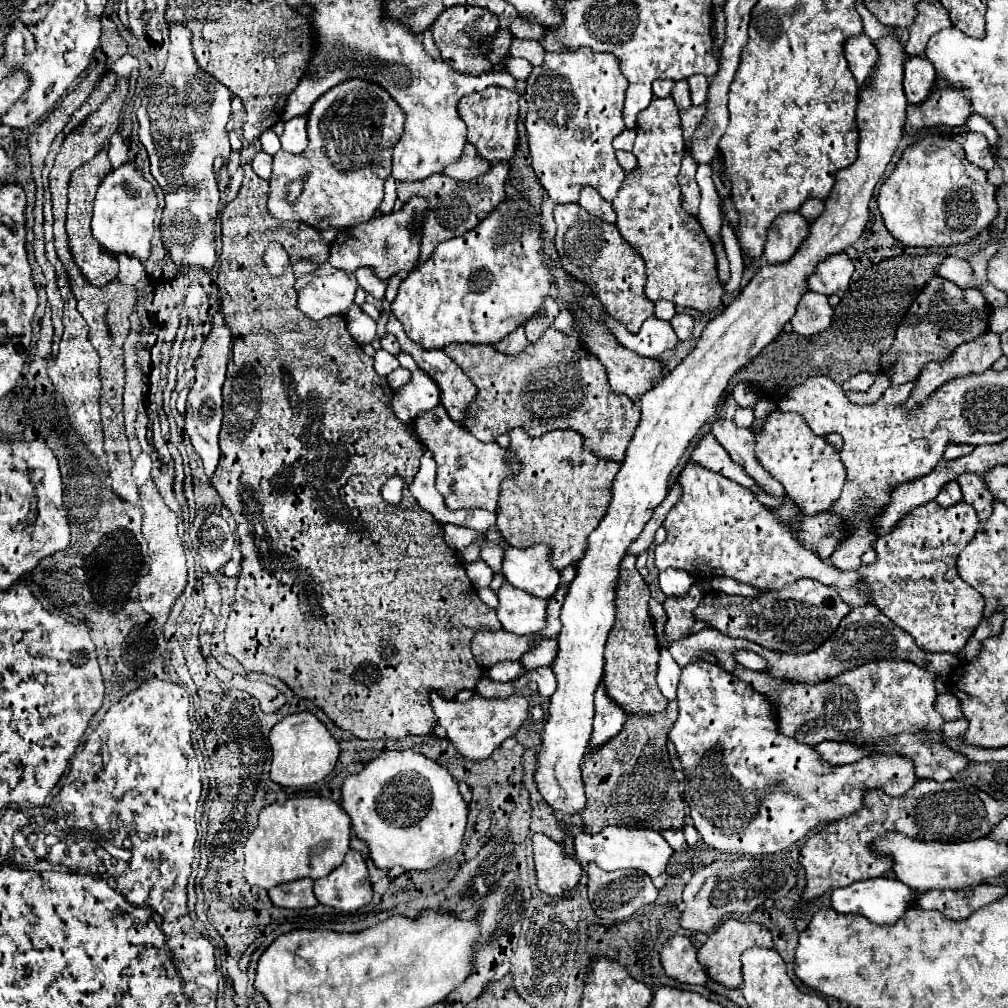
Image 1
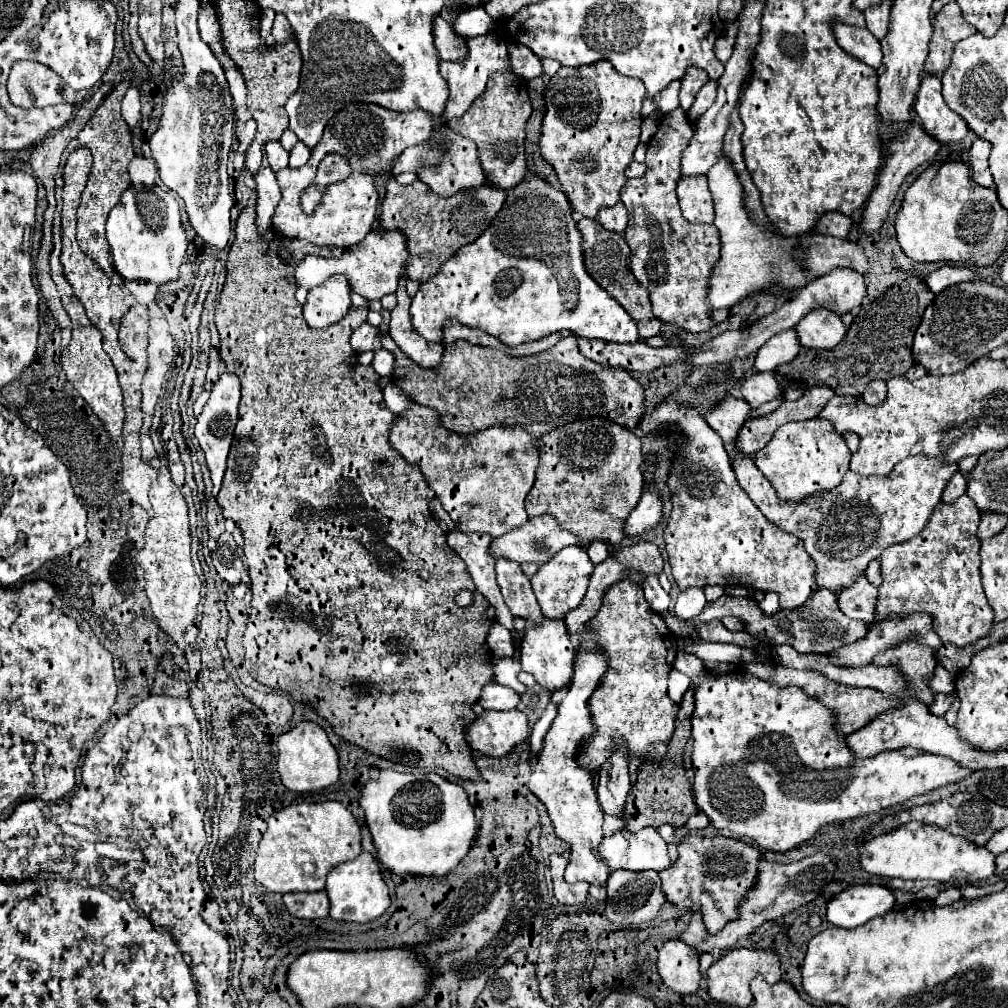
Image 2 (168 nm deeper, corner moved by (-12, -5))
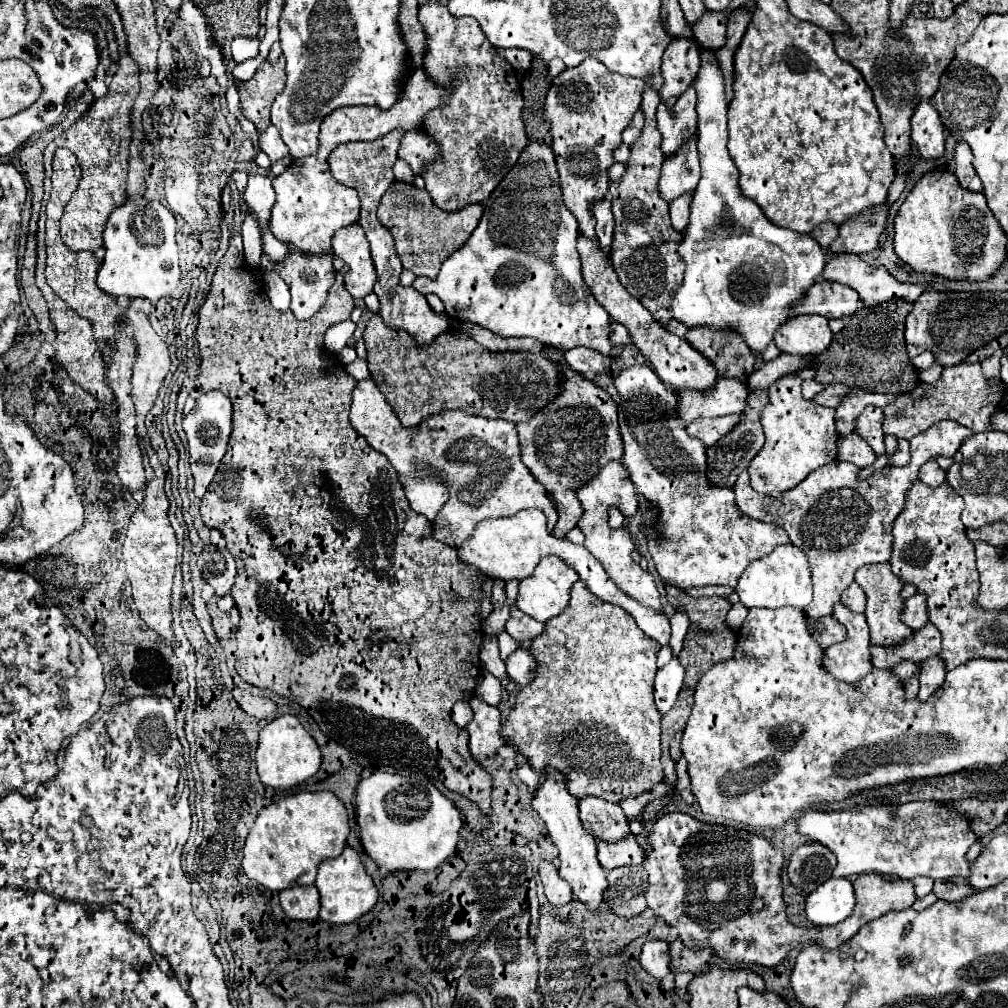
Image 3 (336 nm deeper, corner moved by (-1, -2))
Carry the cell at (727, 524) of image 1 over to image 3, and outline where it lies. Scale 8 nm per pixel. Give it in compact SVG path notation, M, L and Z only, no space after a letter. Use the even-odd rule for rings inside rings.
M632 366L622 370L614 378L614 386L618 390L618 422L620 436L624 442L624 464L632 474L632 482L638 488L638 494L650 500L658 508L658 522L654 534L656 538L648 540L650 554L654 558L656 570L662 576L664 584L672 584L676 588L688 590L694 586L736 586L744 568L780 544L788 544L790 538L784 528L756 522L742 514L736 506L734 492L730 488L712 488L706 478L706 448L700 440L690 438L686 428L680 424L680 418L674 410L676 396L674 392L658 378L658 374L650 366Z

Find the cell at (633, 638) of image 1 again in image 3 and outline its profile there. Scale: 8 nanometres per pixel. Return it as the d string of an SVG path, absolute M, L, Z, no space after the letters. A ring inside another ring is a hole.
M576 582L568 608L548 620L544 634L532 642L530 652L536 660L536 676L518 692L516 704L502 724L506 744L516 748L538 774L544 774L546 766L564 774L568 778L568 792L578 800L598 796L608 802L620 802L628 796L636 798L650 792L654 784L664 782L660 766L662 716L654 706L658 650L660 644L640 632L636 620L626 610L598 600L582 582Z

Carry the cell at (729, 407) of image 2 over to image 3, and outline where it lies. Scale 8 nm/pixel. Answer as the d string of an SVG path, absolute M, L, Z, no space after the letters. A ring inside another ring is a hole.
M580 234L578 236L578 254L580 254L580 262L582 262L582 278L584 278L586 286L590 288L592 296L596 298L596 302L600 302L600 306L604 306L604 310L616 322L626 326L626 330L632 336L632 344L652 364L654 372L660 376L660 380L664 384L668 384L672 388L704 390L716 382L718 374L716 374L714 366L700 352L696 352L684 338L678 338L678 336L666 332L664 326L658 324L652 318L652 314L648 314L648 310L634 296L630 296L626 292L626 288L616 278L616 272L612 268L608 254L598 246L598 242Z

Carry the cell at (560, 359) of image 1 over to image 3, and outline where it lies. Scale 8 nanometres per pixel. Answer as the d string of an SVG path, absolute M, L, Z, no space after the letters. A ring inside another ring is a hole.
M374 314L364 330L366 340L366 362L370 370L370 378L376 382L380 392L386 396L388 404L394 412L398 412L398 418L404 426L416 426L424 418L432 414L440 414L442 410L464 410L474 416L484 418L502 418L510 422L526 422L534 412L544 408L548 402L552 402L558 394L558 380L560 372L554 364L558 350L544 348L540 352L490 352L478 342L474 342L468 334L460 330L448 330L436 340L432 340L430 346L418 348L414 338L408 336L404 330L394 330L384 324L380 314Z

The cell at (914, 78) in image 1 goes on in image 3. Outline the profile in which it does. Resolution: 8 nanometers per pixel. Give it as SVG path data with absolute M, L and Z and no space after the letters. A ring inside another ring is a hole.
M920 102L912 116L912 142L926 160L936 160L944 154L944 126L932 102Z

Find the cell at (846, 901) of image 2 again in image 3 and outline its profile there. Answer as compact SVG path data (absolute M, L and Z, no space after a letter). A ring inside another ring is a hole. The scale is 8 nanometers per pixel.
M830 878L806 896L806 918L816 926L838 924L850 916L854 904L852 882Z

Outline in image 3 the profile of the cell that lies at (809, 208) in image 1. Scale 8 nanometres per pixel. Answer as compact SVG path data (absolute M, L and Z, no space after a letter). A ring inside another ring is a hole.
M824 222L824 224L820 224L820 226L814 228L812 236L814 236L814 240L826 250L826 248L830 246L830 242L838 236L838 226L832 224L832 222Z

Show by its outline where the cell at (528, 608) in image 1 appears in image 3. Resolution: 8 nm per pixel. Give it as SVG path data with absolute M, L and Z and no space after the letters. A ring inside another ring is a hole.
M518 648L506 660L506 674L512 682L516 682L518 688L526 686L532 680L532 674L534 674L534 658L526 650Z

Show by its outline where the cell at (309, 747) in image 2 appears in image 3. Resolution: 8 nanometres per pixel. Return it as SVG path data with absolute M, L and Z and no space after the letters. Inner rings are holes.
M292 714L278 716L260 730L260 740L256 748L256 766L258 766L258 776L264 786L290 788L314 776L320 768L320 762L322 762L322 754L320 754L318 744L304 730L304 726L298 722L296 716Z

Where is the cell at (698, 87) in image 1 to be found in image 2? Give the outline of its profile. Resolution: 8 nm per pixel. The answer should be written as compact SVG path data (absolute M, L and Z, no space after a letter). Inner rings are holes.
M707 81L707 83L705 83L705 87L697 93L693 107L689 109L691 117L693 117L693 119L697 119L699 115L703 115L703 113L713 105L715 95L717 95L717 81Z

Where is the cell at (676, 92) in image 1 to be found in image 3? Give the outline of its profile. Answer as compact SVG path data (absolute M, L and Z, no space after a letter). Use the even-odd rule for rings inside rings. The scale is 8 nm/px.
M674 38L672 44L668 44L664 56L662 56L662 78L664 84L660 88L660 98L666 102L670 96L680 96L696 78L696 72L700 68L700 46L692 38Z

